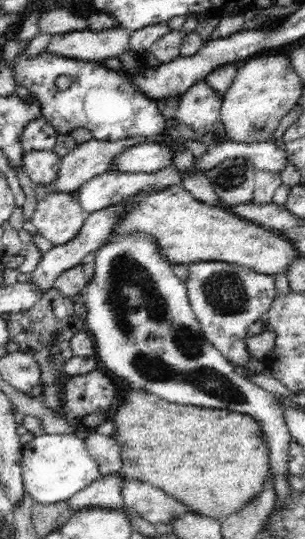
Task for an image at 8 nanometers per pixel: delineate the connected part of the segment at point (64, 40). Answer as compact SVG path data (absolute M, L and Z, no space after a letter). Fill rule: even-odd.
M116 25L105 31L73 31L55 35L45 52L80 62L118 58L129 48L131 31Z

